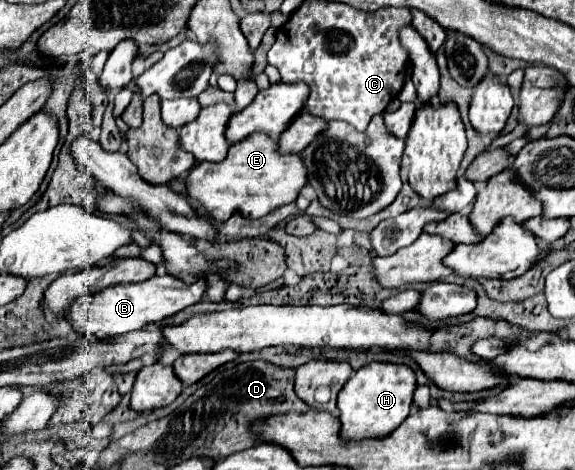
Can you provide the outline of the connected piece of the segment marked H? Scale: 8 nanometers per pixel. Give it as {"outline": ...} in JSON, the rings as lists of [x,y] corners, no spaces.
{"outline":[[[371,361],[357,369],[353,377],[339,391],[337,407],[341,409],[341,435],[343,439],[367,439],[389,435],[397,425],[405,421],[411,411],[413,391],[417,387],[415,371],[405,363]]]}

